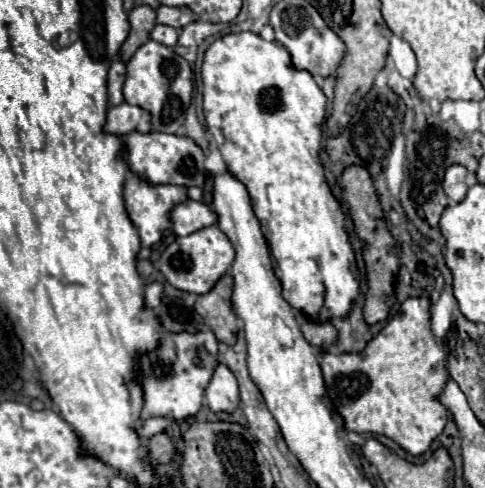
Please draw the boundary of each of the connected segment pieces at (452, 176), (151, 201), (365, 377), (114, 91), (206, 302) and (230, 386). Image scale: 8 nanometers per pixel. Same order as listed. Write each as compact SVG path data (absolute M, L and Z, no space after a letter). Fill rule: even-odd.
M450 166L446 170L446 176L444 176L444 182L442 182L442 188L450 200L450 204L458 204L464 200L466 196L466 184L464 184L464 178L466 178L466 170L464 166Z
M128 174L124 182L126 212L136 226L144 248L150 248L162 238L162 232L170 226L168 214L172 206L184 200L184 186L144 186L144 182L132 174Z
M408 298L400 306L400 312L362 352L334 354L320 350L326 394L334 410L344 418L346 430L356 434L382 434L412 456L426 454L432 440L442 434L448 422L448 412L436 402L436 394L440 394L448 378L446 356L454 348L454 336L450 336L448 346L436 344L430 334L428 298Z
M112 62L108 72L108 104L110 106L118 106L124 102L124 96L122 96L124 74L126 74L126 66L122 62Z
M222 276L216 286L208 292L196 298L194 310L202 316L204 324L216 334L218 342L224 342L232 346L236 342L238 332L238 320L236 314L232 314L230 306L232 296L232 276Z
M218 364L214 376L206 388L208 406L214 412L234 412L240 396L238 396L238 382L232 370L226 364Z

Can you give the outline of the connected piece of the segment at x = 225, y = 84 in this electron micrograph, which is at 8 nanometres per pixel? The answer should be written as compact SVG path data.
M254 32L226 34L226 36L218 38L216 42L212 42L208 46L208 50L204 52L202 82L204 82L204 92L202 92L204 94L204 118L206 118L206 124L208 124L208 130L212 132L214 140L218 144L218 150L222 152L224 160L226 160L228 170L246 186L246 190L250 194L254 214L260 220L262 234L264 234L264 238L268 242L268 248L270 248L270 254L272 254L274 274L282 284L284 300L292 308L300 310L302 314L306 314L312 320L332 320L334 316L348 314L348 310L352 306L352 300L358 296L358 280L354 276L356 260L354 260L352 246L348 242L348 234L344 230L344 214L342 214L340 204L334 200L334 196L332 196L332 192L330 192L330 188L326 184L326 176L324 176L324 170L322 170L322 164L320 164L320 158L318 158L320 140L322 140L322 122L324 122L324 114L326 114L326 96L324 96L324 92L318 88L318 84L314 82L314 78L306 70L300 70L300 68L296 68L292 64L290 52L284 46L280 46L276 42L266 42L264 38L260 38Z

